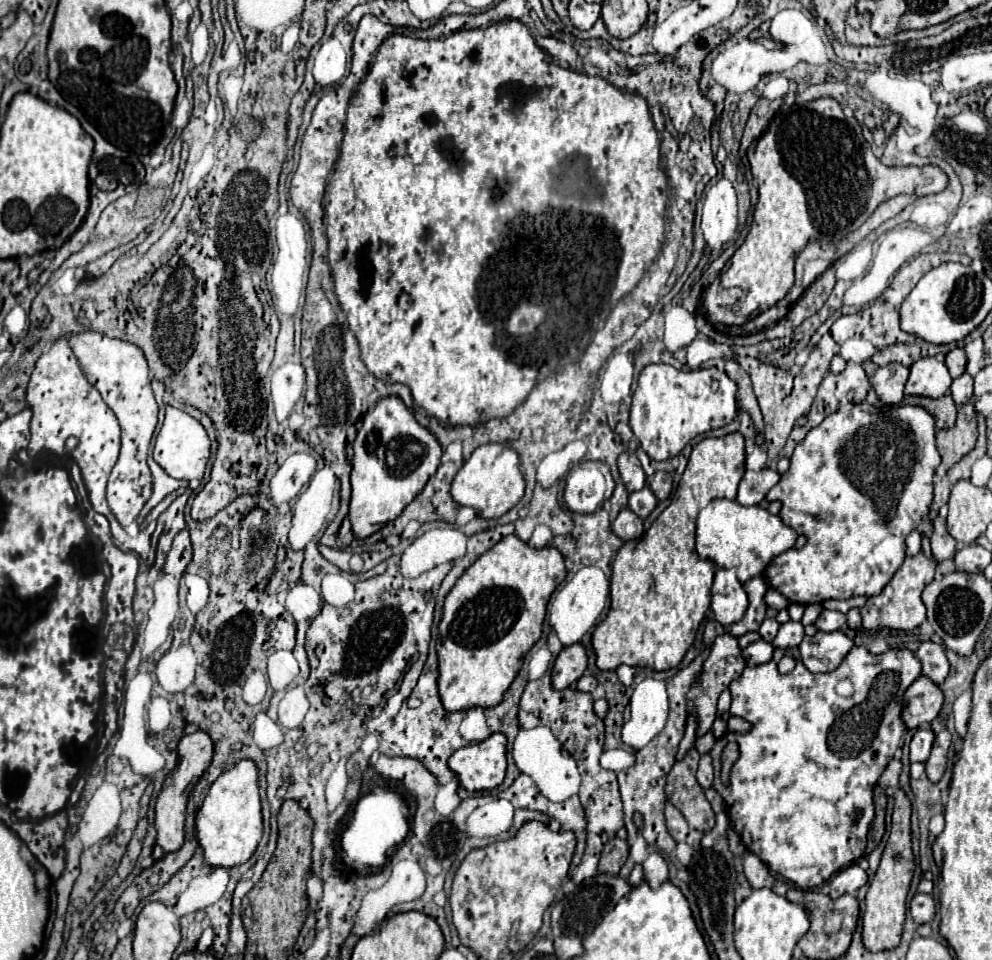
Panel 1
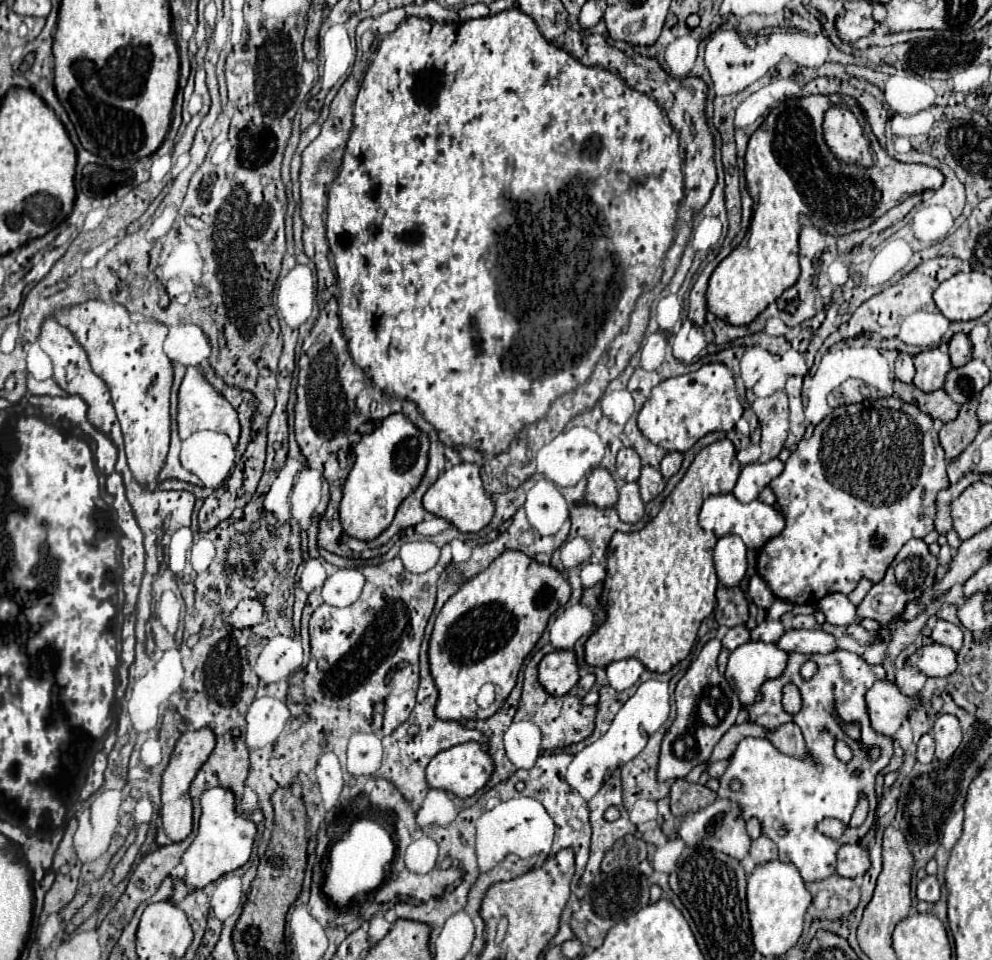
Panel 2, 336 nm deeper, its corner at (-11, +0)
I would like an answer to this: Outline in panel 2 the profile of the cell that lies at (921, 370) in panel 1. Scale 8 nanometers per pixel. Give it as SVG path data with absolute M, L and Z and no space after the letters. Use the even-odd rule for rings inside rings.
M929 348L919 352L915 358L915 380L913 384L923 392L933 392L943 388L945 374L951 370L949 354L939 348Z

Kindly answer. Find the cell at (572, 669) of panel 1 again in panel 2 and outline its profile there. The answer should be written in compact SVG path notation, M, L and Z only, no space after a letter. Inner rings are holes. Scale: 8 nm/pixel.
M573 650L549 652L539 662L539 684L551 696L565 696L579 680L579 670Z

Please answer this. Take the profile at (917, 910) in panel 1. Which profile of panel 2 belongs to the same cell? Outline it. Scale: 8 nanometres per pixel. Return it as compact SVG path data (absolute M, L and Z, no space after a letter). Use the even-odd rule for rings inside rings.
M925 876L923 880L919 880L917 884L917 898L925 900L925 902L937 902L941 896L941 884L937 876Z

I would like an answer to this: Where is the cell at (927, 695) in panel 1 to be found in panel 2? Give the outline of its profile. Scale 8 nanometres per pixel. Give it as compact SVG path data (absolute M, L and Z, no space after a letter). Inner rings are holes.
M881 680L867 690L867 714L875 732L883 736L895 736L909 710L919 706L917 698L907 698L893 682Z

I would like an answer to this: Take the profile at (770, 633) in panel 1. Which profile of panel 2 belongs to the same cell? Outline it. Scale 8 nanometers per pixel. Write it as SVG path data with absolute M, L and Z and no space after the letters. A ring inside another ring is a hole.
M763 620L751 630L751 640L761 640L761 642L777 642L783 636L783 624L779 620Z

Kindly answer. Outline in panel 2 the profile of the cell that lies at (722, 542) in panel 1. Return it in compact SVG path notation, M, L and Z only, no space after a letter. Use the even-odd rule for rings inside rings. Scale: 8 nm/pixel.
M717 494L709 496L703 502L701 514L699 514L699 524L705 530L715 532L715 536L727 536L727 534L739 534L747 548L761 548L771 536L777 536L783 530L783 516L769 504L761 500L753 500L749 504L739 502L733 494Z

